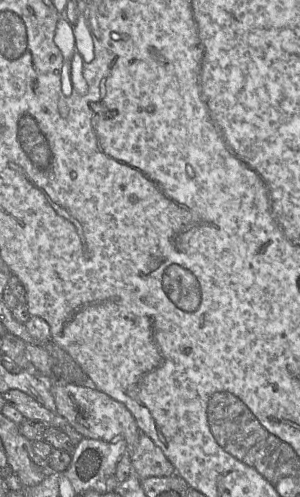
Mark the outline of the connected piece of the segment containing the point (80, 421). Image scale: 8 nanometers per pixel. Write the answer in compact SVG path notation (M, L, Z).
M48 382L54 397L57 413L85 438L111 442L124 439L128 450L134 449L139 441L140 430L127 407L99 391L92 385L76 385L68 382Z

